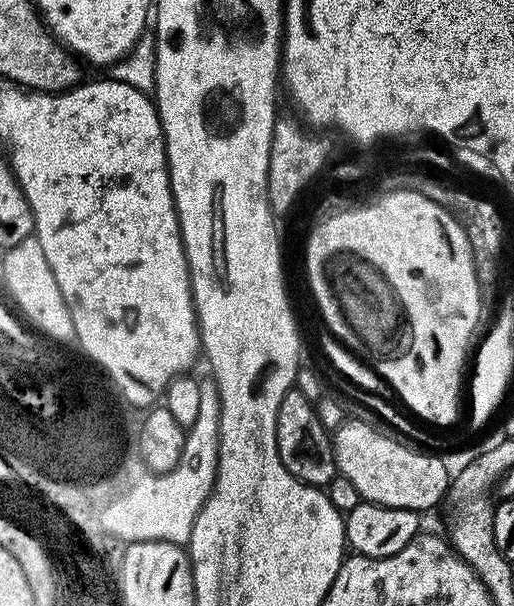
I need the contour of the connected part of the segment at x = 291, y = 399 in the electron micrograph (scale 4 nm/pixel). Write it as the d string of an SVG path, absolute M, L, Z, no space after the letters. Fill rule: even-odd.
M295 388L280 400L280 412L276 412L276 448L280 452L280 464L306 486L324 488L339 473L334 459L332 434L320 424L315 403Z

